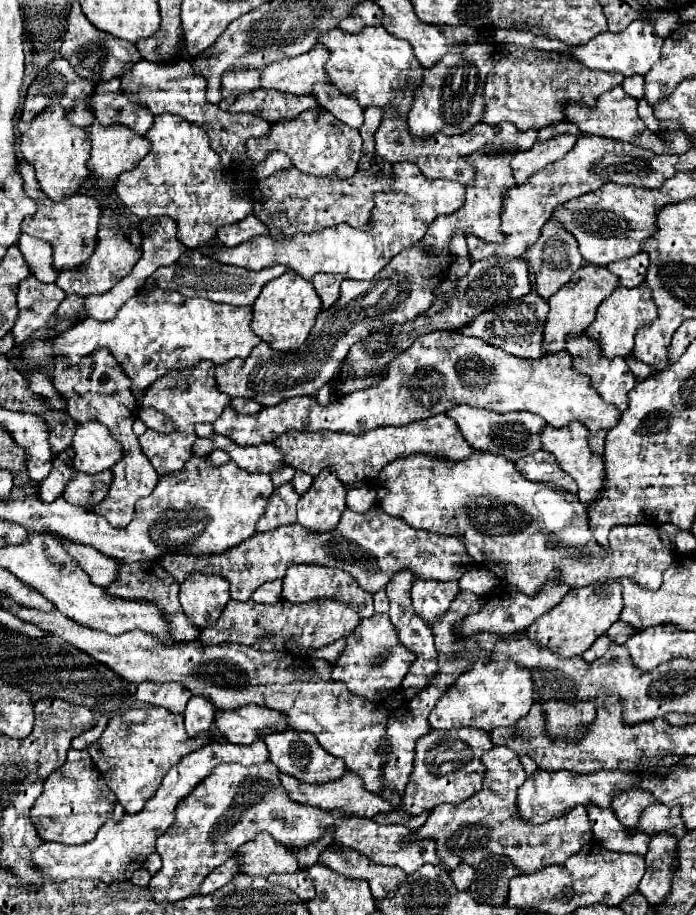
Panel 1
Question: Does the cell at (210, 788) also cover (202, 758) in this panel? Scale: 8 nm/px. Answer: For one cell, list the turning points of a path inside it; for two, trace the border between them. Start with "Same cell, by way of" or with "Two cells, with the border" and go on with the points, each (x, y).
Two cells, with the border (185, 799), (187, 795), (190, 795), (195, 790), (195, 787), (199, 786), (199, 783), (202, 783), (211, 775), (215, 767), (223, 763), (232, 763)

